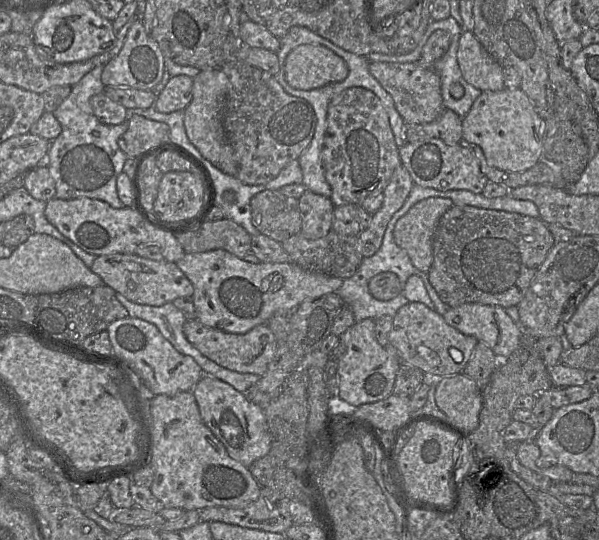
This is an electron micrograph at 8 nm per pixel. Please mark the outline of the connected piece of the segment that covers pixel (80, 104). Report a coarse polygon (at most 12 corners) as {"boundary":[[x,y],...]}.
{"boundary":[[104,65],[53,112],[62,131],[44,163],[55,198],[122,209],[116,180],[128,120],[102,124],[90,99]]}

